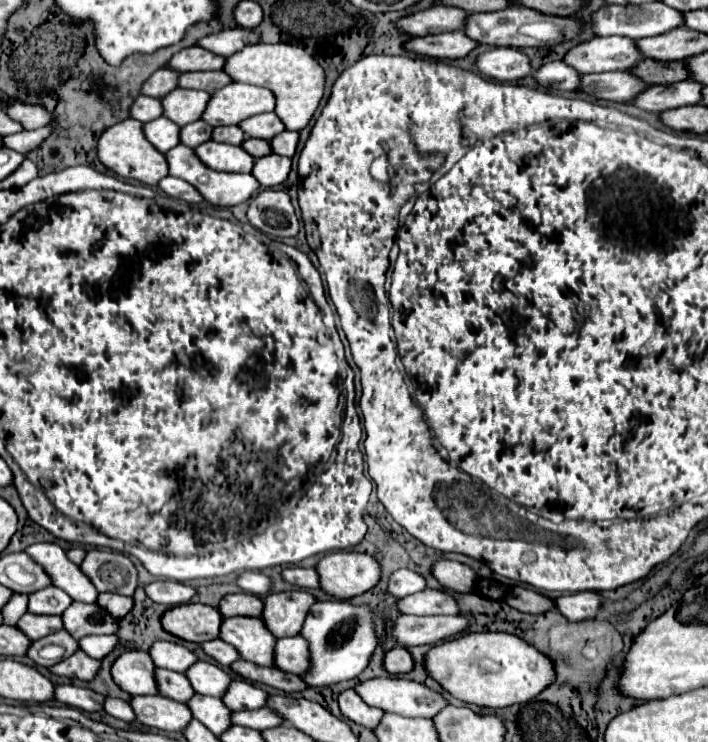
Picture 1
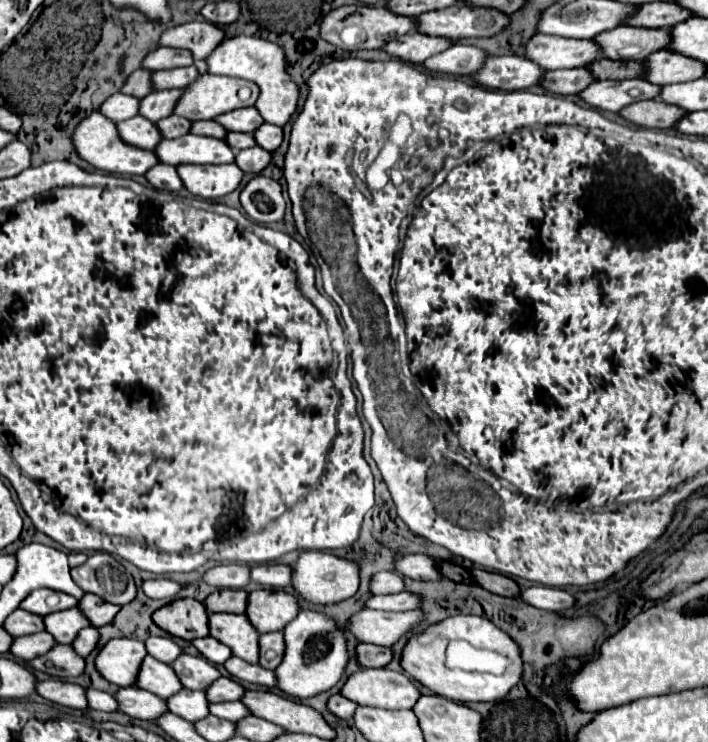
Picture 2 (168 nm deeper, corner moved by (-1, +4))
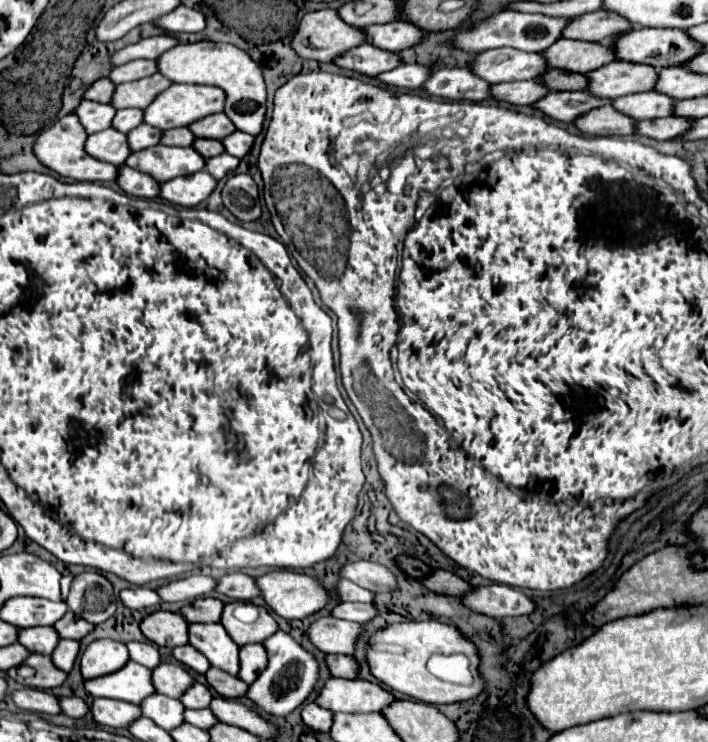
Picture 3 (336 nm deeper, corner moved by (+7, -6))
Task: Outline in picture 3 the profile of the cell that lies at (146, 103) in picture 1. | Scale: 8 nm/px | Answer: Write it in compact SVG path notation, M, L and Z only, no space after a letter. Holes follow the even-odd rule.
M90 100L80 102L80 106L76 108L76 116L80 118L80 124L84 126L86 134L94 134L94 132L110 128L114 114L116 114L116 110L112 106L100 104L100 102L90 102Z

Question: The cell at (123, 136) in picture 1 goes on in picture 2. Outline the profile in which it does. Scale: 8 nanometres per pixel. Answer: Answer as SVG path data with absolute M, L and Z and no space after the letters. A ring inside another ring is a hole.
M92 114L86 120L82 120L76 126L76 132L72 138L74 138L74 146L80 158L90 162L98 170L104 170L110 174L130 174L130 176L146 174L148 168L158 164L152 150L132 148L130 144L124 144L124 140L120 140L120 132L116 132L116 122L108 120L104 114Z

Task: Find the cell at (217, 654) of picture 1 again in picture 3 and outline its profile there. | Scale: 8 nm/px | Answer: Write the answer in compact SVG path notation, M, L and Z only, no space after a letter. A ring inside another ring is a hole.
M190 644L174 648L172 654L174 654L174 658L176 658L178 662L182 662L184 666L192 668L192 670L198 672L198 674L206 674L206 670L210 668L210 664L206 662L206 658L204 658L198 650L194 650L194 646L190 646Z

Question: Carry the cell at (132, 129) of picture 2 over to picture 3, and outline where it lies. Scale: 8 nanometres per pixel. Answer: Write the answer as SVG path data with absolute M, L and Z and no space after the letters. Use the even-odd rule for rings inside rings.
M108 128L108 130L88 136L86 150L88 150L88 154L92 154L92 158L98 158L98 160L114 164L114 166L124 164L130 154L126 136L116 132L114 128Z

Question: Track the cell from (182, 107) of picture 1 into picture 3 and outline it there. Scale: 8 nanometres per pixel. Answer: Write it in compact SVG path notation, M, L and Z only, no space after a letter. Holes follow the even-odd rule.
M138 108L116 110L116 116L112 120L112 128L120 130L122 134L128 134L128 130L136 128L138 124L142 124L142 110L138 110Z

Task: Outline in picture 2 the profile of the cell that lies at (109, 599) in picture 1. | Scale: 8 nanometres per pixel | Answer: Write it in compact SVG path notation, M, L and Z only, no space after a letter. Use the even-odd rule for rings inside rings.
M86 594L80 602L78 602L80 610L88 616L88 620L92 622L92 626L100 628L104 624L108 624L116 612L120 610L120 606L116 604L108 604L104 600L100 600L100 596L92 596L92 594Z

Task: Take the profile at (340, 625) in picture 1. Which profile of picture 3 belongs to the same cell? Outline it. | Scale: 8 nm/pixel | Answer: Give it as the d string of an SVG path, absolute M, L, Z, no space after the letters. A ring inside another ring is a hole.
M282 630L272 634L272 638L266 638L262 642L262 646L266 648L266 654L268 654L268 666L256 678L256 682L250 684L248 698L266 714L288 716L314 690L314 684L318 678L318 662L290 634L286 634Z

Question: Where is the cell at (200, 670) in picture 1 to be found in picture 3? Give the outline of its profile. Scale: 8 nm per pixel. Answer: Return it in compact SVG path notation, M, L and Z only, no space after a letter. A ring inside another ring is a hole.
M162 662L160 666L156 666L156 670L152 670L154 690L170 698L180 698L180 694L184 694L184 690L188 690L192 682L192 676L178 664Z

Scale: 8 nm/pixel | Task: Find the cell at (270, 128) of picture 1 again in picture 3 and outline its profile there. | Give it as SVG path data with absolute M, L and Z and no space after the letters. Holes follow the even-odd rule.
M210 114L208 118L200 118L200 122L192 122L192 126L188 126L190 132L196 138L214 138L214 140L222 140L224 136L232 134L236 128L230 122L230 118L226 114Z

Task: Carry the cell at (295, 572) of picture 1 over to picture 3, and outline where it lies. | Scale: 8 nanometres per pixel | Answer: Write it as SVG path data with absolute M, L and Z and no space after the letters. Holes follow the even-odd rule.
M232 572L232 574L222 576L218 580L216 592L224 594L224 596L228 596L232 600L242 600L242 602L248 602L248 600L260 596L260 590L256 588L254 578L250 578L244 572Z

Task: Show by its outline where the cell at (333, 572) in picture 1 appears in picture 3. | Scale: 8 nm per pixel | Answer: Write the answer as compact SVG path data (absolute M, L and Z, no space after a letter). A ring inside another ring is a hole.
M290 570L268 572L256 578L256 586L260 588L266 604L286 620L306 618L324 608L328 602L326 590L314 576Z

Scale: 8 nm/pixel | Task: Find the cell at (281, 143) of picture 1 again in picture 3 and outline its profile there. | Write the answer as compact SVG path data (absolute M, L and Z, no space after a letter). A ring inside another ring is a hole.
M234 132L234 134L228 134L228 138L222 140L222 146L228 154L232 154L236 158L244 158L250 152L252 142L254 142L254 136L244 134L244 132Z

